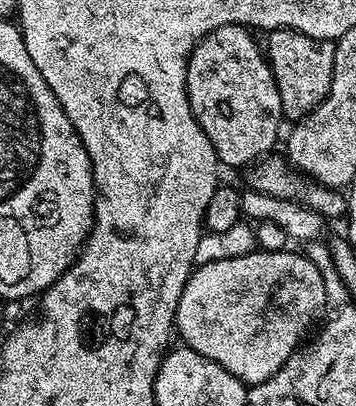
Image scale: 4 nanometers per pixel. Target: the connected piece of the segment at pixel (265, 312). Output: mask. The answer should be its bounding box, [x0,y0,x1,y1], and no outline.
[174,250,328,386]

